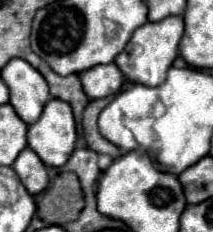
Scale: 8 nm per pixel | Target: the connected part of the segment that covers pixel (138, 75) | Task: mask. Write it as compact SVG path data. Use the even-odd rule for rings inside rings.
M165 17L163 21L157 23L145 23L133 33L127 47L115 57L115 65L121 69L121 73L128 81L155 87L165 79L167 69L179 55L181 37L183 37L183 17Z

